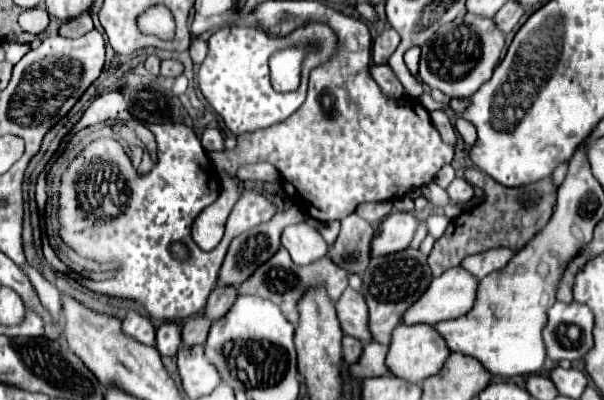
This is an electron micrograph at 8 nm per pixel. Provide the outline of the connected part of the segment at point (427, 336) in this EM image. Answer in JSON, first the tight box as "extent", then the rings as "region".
{"extent":[387,325,451,381],"region":[[[399,325],[393,331],[393,341],[389,345],[387,363],[391,365],[391,373],[405,381],[423,381],[433,373],[439,373],[451,355],[451,349],[445,345],[445,339],[437,333],[433,325]]]}

